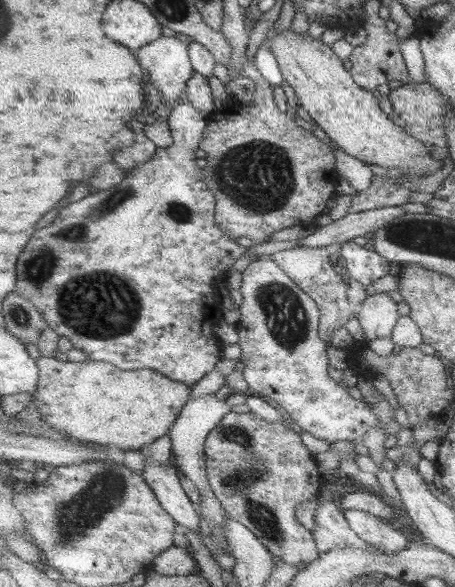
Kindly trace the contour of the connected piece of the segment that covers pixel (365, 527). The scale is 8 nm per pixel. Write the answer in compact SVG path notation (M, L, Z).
M361 509L346 510L346 516L353 529L381 552L397 553L409 549L411 539L401 529L395 529L395 524L387 524L377 515Z

